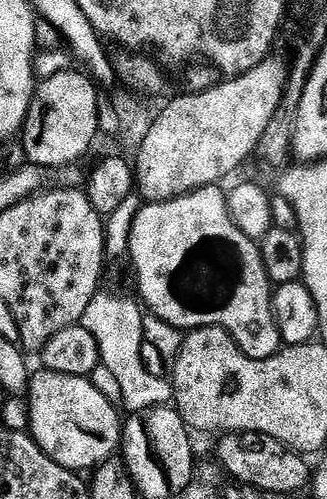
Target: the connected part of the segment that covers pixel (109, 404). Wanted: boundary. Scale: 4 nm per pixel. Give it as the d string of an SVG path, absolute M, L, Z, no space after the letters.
M43 371L44 373L38 374L38 372L31 378L30 386L30 398L32 402L28 405L28 417L32 420L32 426L30 426L30 432L34 440L42 447L42 451L46 451L46 455L50 455L50 459L54 459L54 463L58 463L62 467L73 471L95 471L100 465L103 465L105 461L111 461L121 452L122 449L122 416L117 406L110 399L106 399L106 395L102 395L102 391L98 391L98 387L87 377L71 377L65 373L53 373L51 371Z

